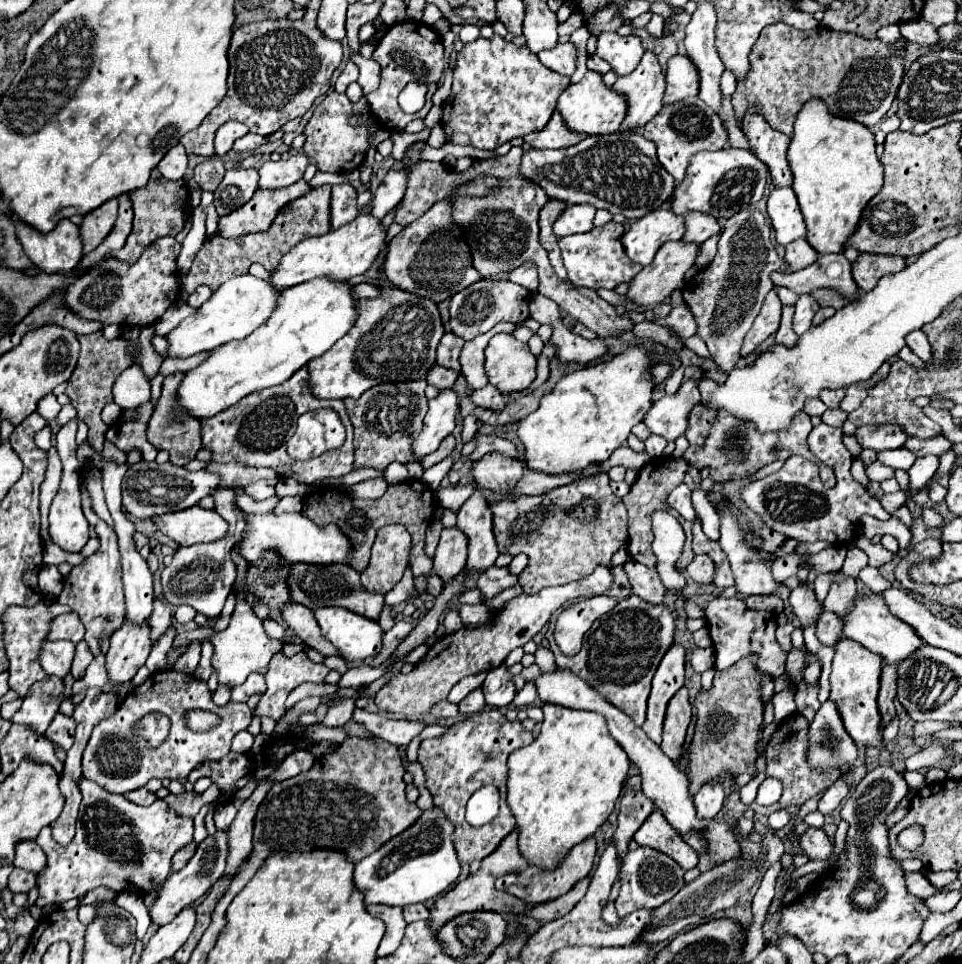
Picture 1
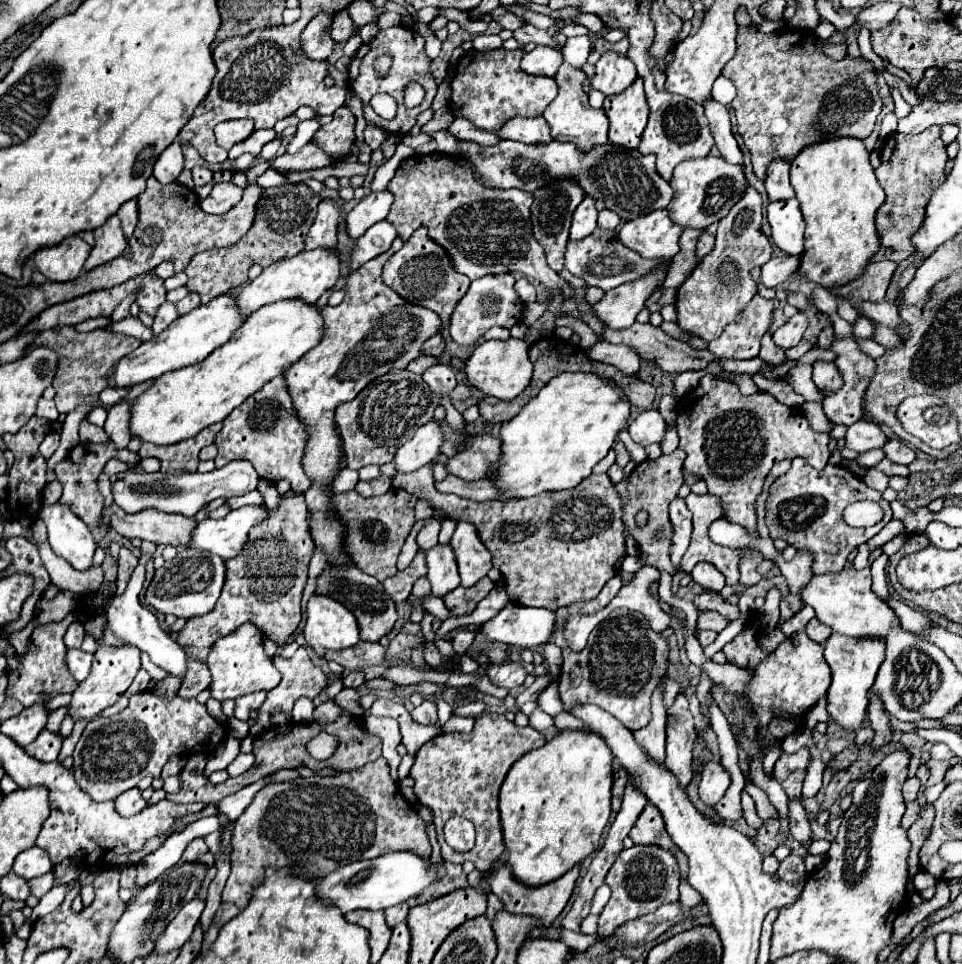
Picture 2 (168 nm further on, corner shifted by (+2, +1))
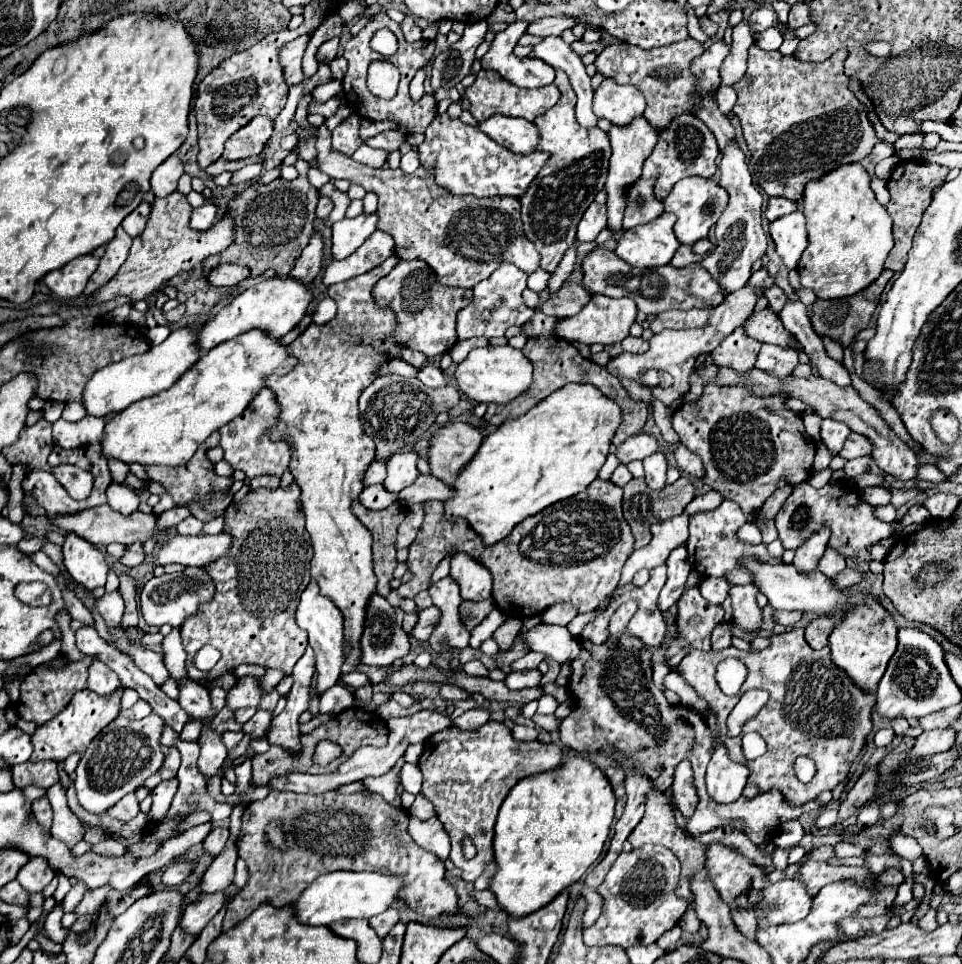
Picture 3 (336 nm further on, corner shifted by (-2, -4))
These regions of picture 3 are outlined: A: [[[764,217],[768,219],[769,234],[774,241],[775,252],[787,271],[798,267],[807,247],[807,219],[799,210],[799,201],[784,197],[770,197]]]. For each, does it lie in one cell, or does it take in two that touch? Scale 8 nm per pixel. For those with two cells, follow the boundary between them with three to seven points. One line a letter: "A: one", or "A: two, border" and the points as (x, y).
A: two, border (798, 210), (791, 211), (770, 222)

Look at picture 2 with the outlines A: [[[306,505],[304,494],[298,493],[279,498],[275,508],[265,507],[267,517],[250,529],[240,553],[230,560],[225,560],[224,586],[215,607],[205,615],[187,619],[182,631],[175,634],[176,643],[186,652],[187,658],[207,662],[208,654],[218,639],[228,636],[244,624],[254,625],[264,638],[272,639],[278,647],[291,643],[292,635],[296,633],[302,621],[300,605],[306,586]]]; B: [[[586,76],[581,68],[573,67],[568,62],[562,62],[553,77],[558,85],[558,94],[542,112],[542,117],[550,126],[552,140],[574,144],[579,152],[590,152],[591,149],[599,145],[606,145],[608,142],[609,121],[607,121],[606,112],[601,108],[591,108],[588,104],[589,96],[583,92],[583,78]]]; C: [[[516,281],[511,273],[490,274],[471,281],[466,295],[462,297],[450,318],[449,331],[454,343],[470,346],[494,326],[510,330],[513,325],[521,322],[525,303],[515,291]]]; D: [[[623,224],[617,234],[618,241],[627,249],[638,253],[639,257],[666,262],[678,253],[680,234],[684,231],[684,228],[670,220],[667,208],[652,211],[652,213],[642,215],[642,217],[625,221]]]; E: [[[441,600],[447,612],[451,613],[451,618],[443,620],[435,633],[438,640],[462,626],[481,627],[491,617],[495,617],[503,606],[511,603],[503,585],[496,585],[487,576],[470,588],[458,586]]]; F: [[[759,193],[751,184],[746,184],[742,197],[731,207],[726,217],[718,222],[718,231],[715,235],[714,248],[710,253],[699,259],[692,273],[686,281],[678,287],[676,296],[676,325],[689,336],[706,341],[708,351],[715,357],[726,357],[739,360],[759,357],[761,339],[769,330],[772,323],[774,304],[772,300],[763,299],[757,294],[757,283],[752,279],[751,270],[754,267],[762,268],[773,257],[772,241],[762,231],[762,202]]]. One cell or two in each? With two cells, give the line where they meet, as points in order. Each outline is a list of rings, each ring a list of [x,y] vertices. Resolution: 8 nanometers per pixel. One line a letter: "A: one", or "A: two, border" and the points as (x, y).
A: one
B: one
C: one
D: one
E: two, border (495, 584), (471, 612), (464, 615), (451, 616)
F: two, border (756, 293), (721, 333), (706, 343)

